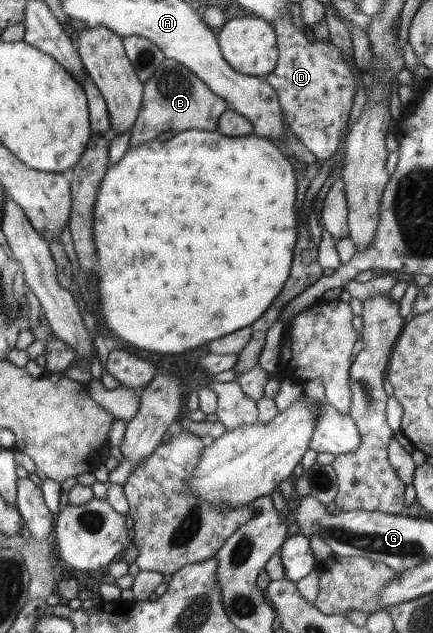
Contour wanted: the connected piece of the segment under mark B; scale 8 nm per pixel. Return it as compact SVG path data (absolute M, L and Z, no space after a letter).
M164 61L157 67L155 75L144 84L143 101L136 122L130 129L130 147L137 147L146 141L155 139L161 133L170 131L173 134L181 133L189 129L203 129L215 132L219 117L228 109L227 102L221 100L189 69L179 62Z

